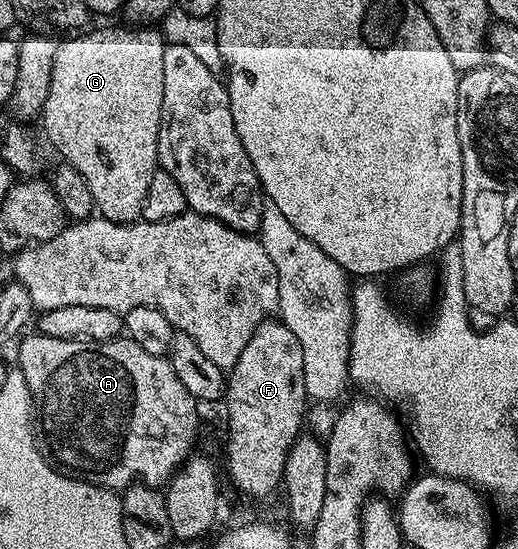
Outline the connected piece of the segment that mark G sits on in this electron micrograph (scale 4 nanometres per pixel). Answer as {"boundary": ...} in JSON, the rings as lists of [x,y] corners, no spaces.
{"boundary":[[[106,26],[103,30],[87,29],[67,37],[70,38],[67,42],[57,43],[56,56],[52,60],[52,80],[48,84],[48,100],[44,100],[40,123],[47,140],[58,146],[68,165],[84,176],[88,189],[92,191],[97,213],[113,222],[136,222],[142,217],[148,184],[152,184],[152,176],[159,169],[158,137],[164,104],[164,52],[168,43],[161,29],[122,26]]]}

